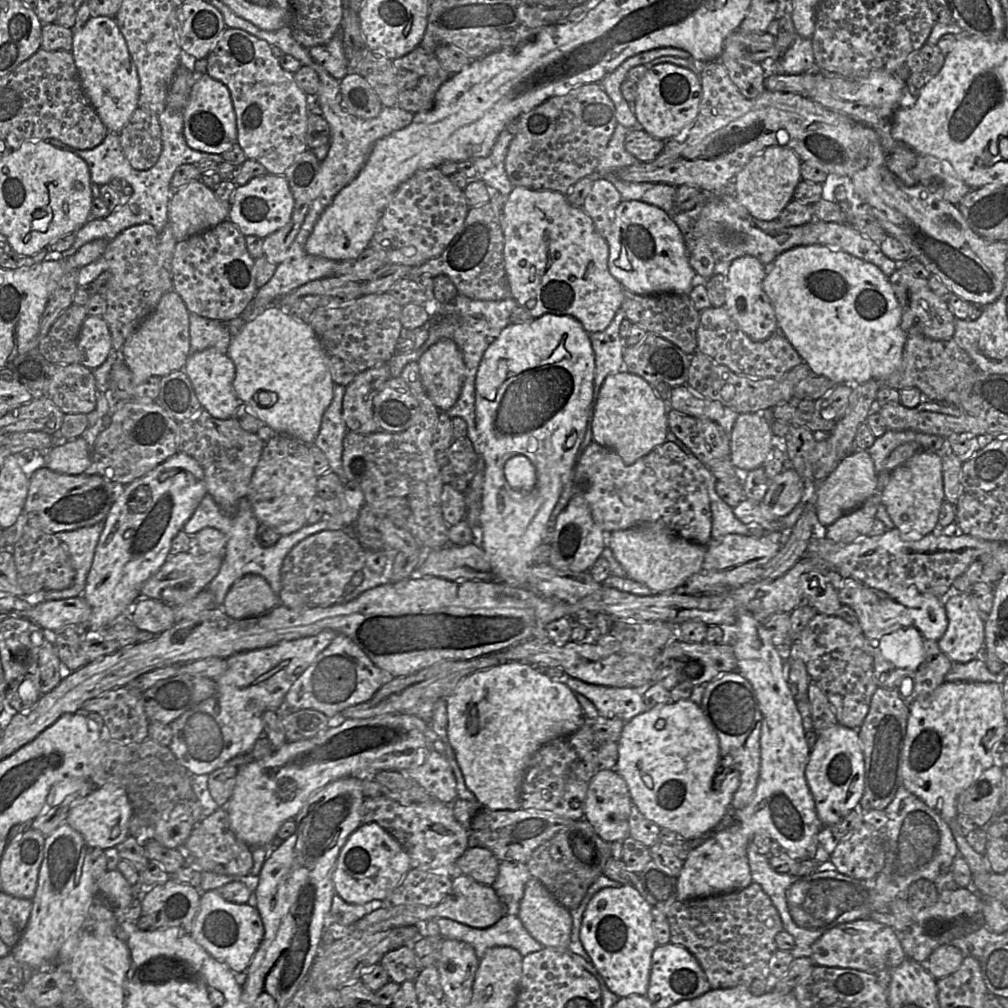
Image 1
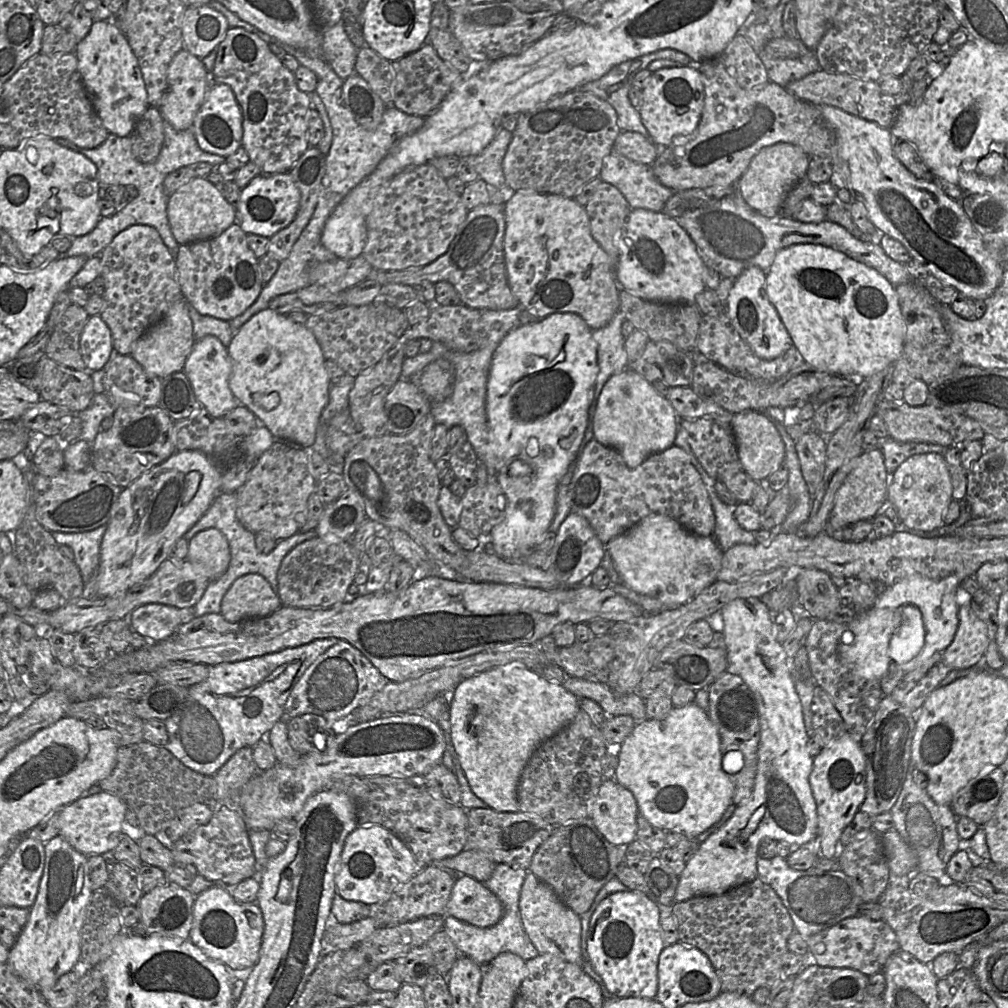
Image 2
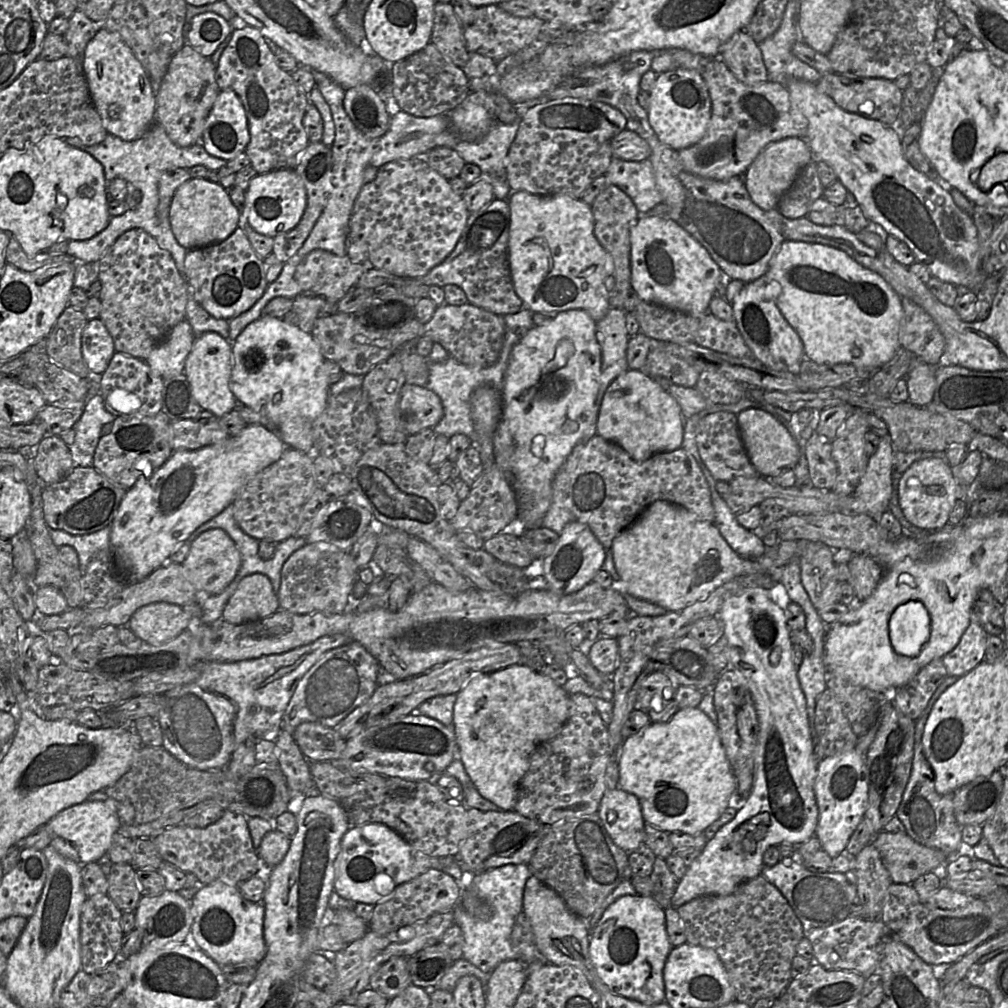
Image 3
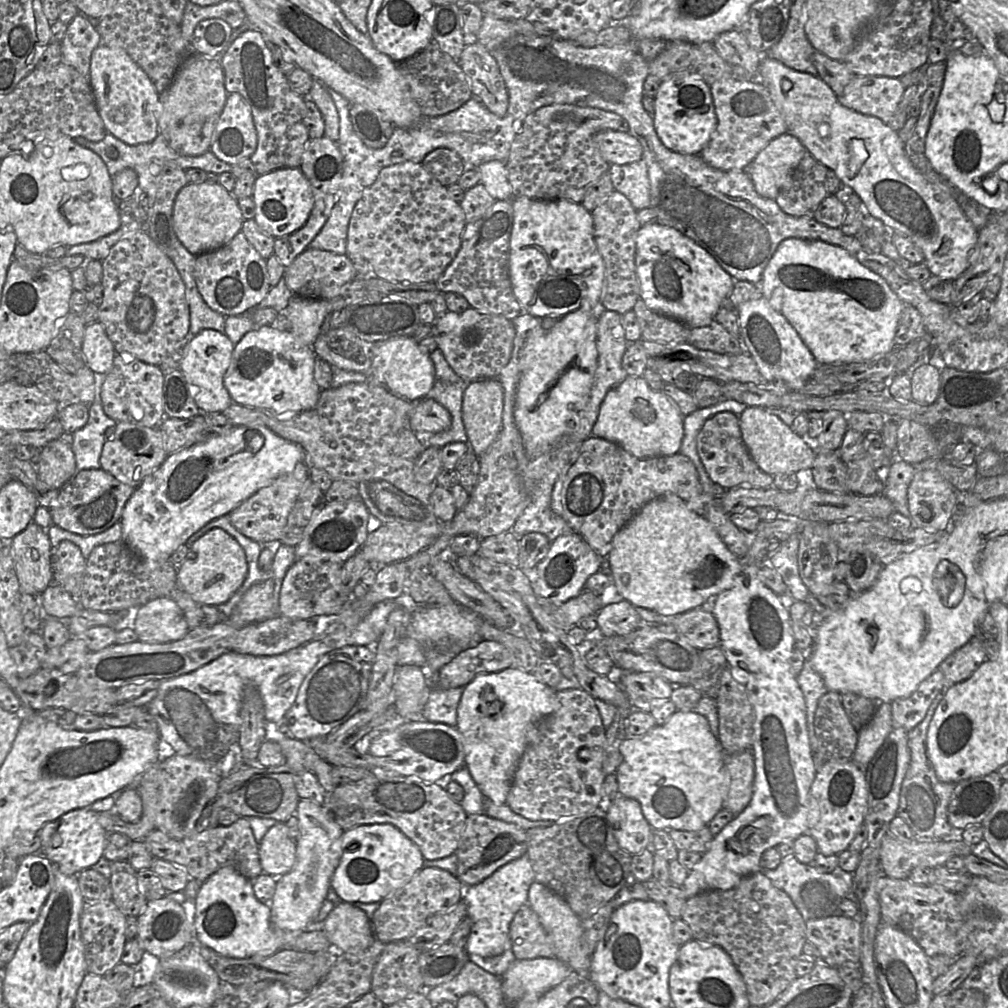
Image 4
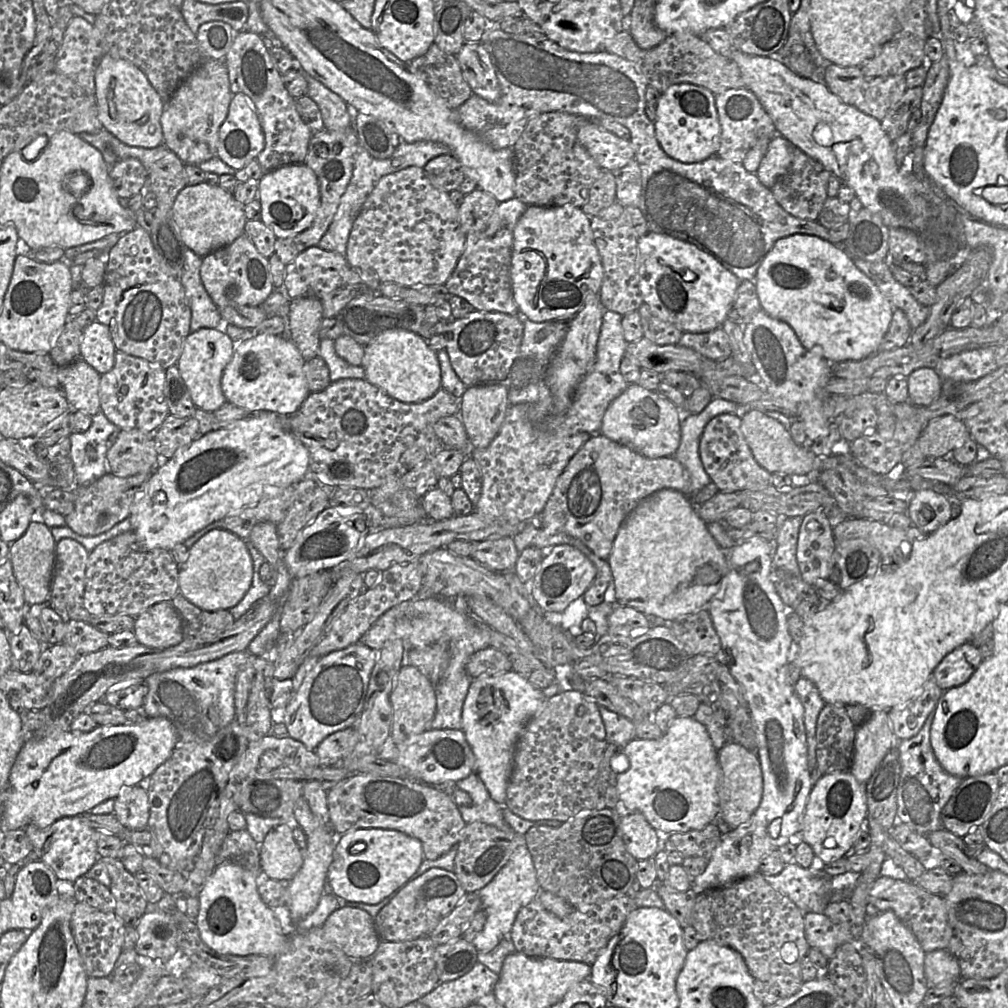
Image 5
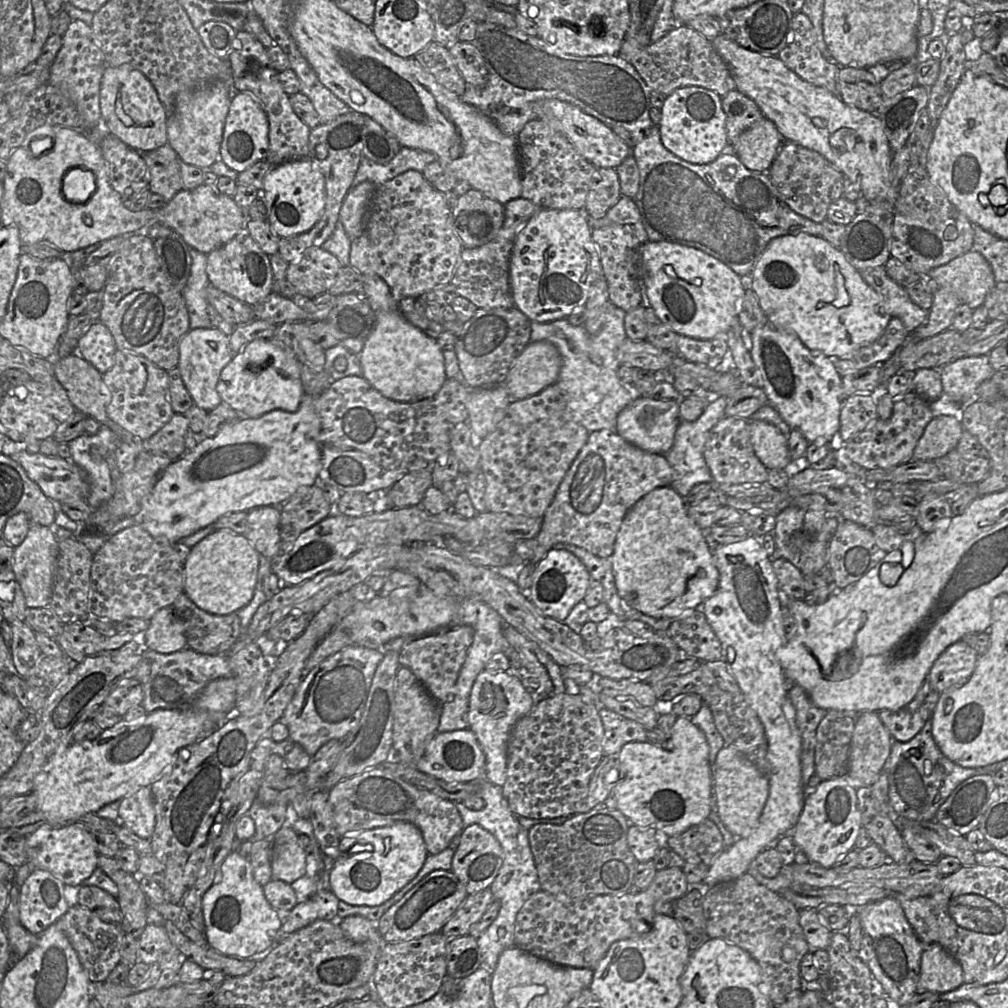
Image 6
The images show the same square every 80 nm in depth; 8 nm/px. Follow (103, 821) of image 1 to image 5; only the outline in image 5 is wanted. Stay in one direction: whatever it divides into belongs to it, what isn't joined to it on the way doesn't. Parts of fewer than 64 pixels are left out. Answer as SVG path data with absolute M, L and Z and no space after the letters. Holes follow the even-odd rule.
M81 815L61 818L47 829L28 826L26 832L33 845L33 851L38 854L40 861L52 869L57 879L73 883L84 876L99 860L95 841L96 831L85 822Z

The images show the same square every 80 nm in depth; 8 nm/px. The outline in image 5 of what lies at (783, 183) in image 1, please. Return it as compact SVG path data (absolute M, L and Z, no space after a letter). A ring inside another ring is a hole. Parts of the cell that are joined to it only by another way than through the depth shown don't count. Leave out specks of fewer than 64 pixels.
M775 135L771 139L756 172L765 187L771 189L778 178L787 172L794 158L795 148L797 147L783 136Z

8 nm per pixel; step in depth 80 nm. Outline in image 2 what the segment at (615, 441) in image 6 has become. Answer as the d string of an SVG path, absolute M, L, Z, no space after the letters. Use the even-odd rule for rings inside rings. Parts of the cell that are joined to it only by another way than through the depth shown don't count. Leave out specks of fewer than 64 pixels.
M591 439L583 451L581 452L578 460L573 465L573 473L572 478L569 484L569 491L570 491L570 506L571 506L571 512L577 513L581 516L583 516L591 525L594 532L596 533L599 540L606 545L611 539L616 537L617 535L627 531L629 528L634 526L636 523L641 521L646 516L652 514L652 513L658 513L666 515L675 521L677 521L682 527L687 529L688 531L699 535L699 536L710 536L713 533L714 530L714 524L715 524L715 516L712 508L712 504L710 501L710 498L708 496L708 493L706 491L705 485L703 483L703 480L699 474L699 472L696 470L696 468L693 466L693 464L690 461L690 456L681 448L679 448L676 445L672 445L668 449L657 452L654 454L651 454L648 458L646 458L639 466L635 468L629 468L621 454L614 448L604 446L595 439Z

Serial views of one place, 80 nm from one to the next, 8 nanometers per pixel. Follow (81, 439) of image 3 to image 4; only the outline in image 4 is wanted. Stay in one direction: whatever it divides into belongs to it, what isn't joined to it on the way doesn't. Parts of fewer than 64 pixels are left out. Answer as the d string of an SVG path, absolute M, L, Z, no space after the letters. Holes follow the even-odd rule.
M99 399L89 405L88 421L73 435L71 449L75 456L76 469L100 468L100 456L105 443L105 430L115 427L116 421L107 416Z

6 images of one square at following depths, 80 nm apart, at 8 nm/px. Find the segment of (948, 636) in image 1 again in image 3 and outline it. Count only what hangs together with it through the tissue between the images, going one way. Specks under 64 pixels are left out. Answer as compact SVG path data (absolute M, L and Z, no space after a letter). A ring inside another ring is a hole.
M971 620L957 646L941 658L948 675L962 677L981 664L985 660L987 637L983 627Z

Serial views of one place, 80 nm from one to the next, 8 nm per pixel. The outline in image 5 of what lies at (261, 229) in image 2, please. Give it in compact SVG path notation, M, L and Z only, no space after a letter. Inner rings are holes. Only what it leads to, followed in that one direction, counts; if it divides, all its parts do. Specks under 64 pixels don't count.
M304 162L280 166L266 172L259 180L258 197L261 203L261 221L277 238L287 238L307 229L320 206L320 187L316 173Z

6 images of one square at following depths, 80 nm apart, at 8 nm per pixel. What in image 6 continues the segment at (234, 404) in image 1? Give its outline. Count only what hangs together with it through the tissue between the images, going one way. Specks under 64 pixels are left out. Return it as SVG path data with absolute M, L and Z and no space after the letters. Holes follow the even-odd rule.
M198 328L189 330L179 346L179 363L183 382L194 404L208 412L222 403L217 392L217 384L223 368L233 359L229 336L217 328Z

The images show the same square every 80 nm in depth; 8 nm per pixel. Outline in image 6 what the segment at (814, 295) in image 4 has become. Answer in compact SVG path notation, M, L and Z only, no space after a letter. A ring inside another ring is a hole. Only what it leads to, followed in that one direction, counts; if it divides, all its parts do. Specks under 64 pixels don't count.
M799 233L772 239L751 275L753 290L770 324L776 329L795 334L806 347L821 351L832 360L852 355L874 342L892 318L884 311L882 299L865 282L861 272L850 264L840 248L835 248L821 236Z

